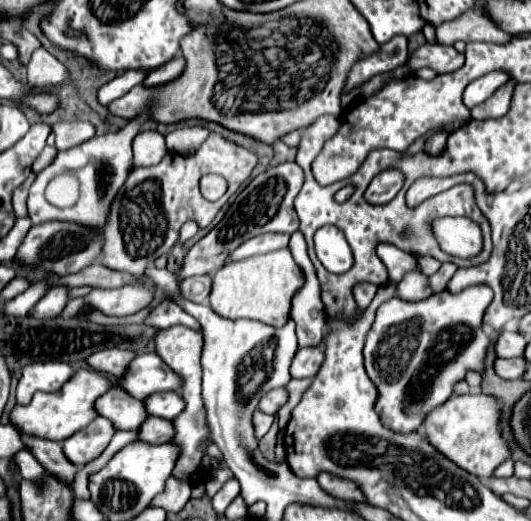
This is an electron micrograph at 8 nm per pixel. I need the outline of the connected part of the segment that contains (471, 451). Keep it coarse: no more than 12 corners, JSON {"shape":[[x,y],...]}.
{"shape":[[454,395],[428,441],[488,485],[512,455],[494,395]]}

